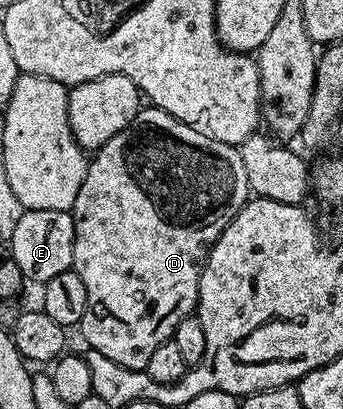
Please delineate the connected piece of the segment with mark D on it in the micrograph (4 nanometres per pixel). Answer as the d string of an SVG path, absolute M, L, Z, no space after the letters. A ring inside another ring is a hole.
M152 105L142 106L133 119L133 124L111 137L107 145L103 145L89 159L87 177L83 177L83 185L79 185L79 197L75 197L75 205L71 212L75 225L75 249L73 250L72 270L79 277L83 277L83 285L87 285L87 313L83 313L79 324L79 332L89 342L92 350L103 353L103 357L111 357L115 365L123 365L132 371L143 371L147 361L159 345L172 340L179 321L183 321L188 315L194 314L198 304L199 281L201 269L209 251L213 248L220 235L231 225L231 221L245 208L249 202L251 192L247 173L243 170L243 157L240 150L234 144L215 141L210 135L199 133L191 125L171 117L171 113L161 111Z

